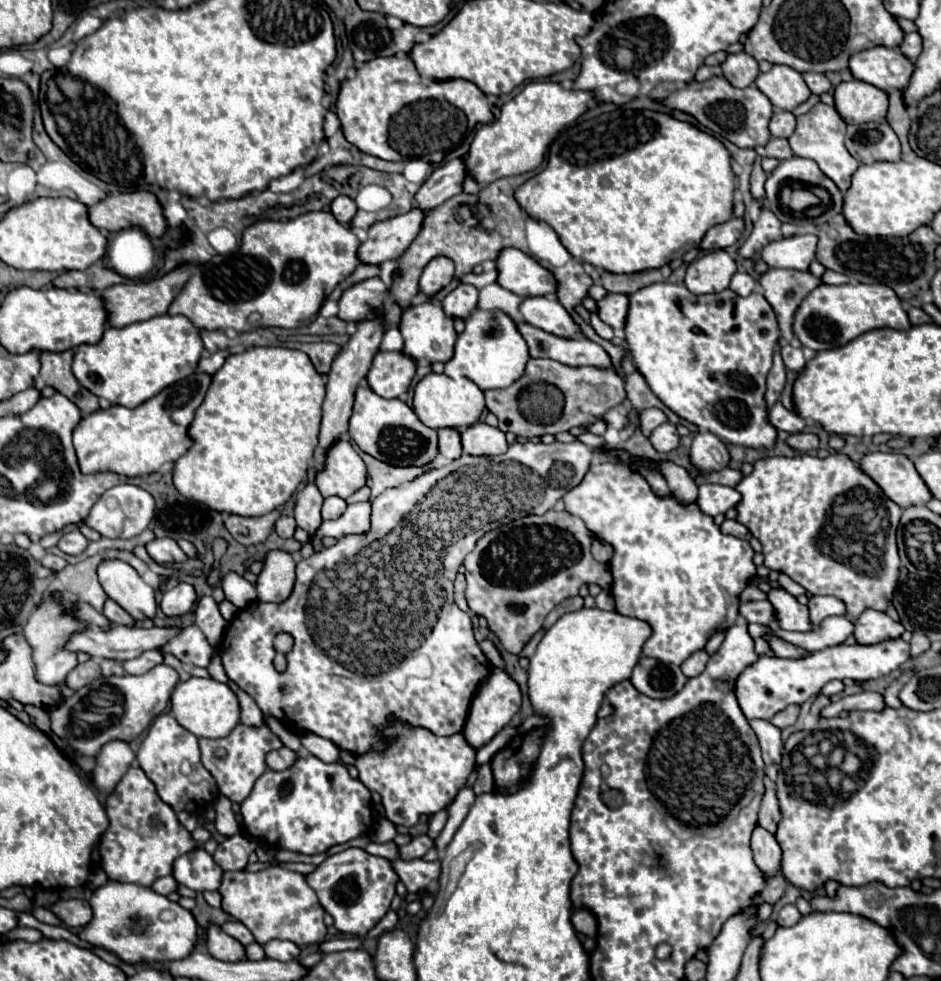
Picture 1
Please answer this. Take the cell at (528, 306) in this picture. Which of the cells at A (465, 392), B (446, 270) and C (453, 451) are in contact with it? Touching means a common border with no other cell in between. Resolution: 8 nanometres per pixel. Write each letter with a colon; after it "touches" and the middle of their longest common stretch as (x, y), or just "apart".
A: apart
B: apart
C: apart

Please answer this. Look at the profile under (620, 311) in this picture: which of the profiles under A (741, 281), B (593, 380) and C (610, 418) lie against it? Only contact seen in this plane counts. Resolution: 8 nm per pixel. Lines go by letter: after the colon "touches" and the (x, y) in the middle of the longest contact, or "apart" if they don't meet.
A: apart
B: apart
C: apart

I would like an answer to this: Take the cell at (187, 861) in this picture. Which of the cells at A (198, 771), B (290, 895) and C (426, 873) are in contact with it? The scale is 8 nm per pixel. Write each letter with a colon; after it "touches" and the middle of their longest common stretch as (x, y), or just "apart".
A: apart
B: touches (220, 881)
C: apart

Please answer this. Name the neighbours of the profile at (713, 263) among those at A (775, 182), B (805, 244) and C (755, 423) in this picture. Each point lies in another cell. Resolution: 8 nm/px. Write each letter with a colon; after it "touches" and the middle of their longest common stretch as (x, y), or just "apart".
A: apart
B: apart
C: touches (704, 293)

